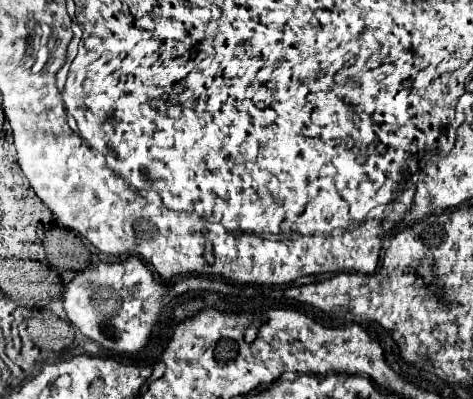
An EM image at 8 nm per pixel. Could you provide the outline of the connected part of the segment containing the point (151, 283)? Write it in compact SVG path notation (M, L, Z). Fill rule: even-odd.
M127 257L121 263L99 263L77 275L63 293L67 319L89 339L115 353L139 353L147 347L153 327L163 311L167 287L157 283L153 273L139 257Z

